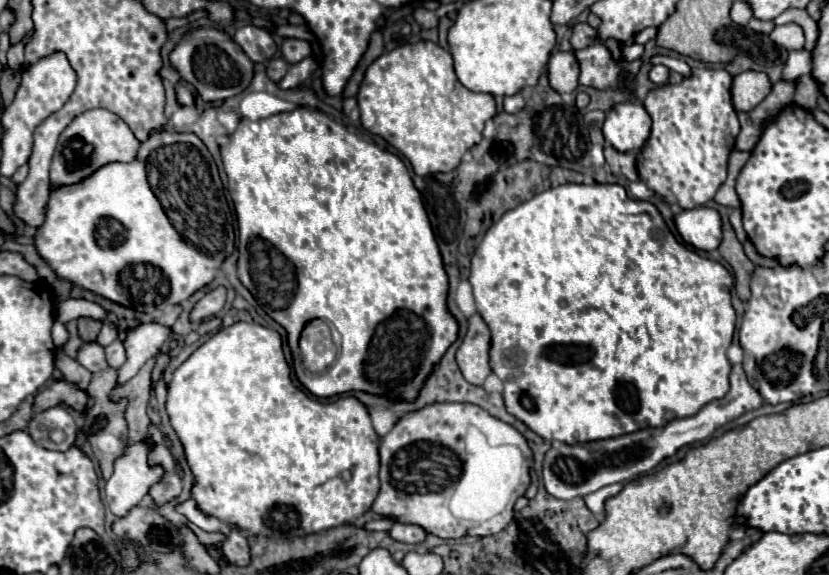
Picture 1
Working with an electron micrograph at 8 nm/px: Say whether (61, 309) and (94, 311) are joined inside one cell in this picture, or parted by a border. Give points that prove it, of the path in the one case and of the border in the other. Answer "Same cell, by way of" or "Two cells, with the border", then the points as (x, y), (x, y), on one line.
Same cell, by way of (77, 308)

